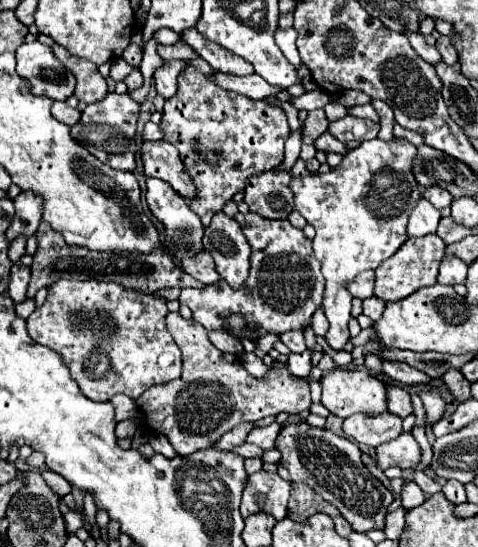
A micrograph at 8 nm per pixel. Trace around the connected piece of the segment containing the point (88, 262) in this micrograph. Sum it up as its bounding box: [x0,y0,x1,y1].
[27,222,203,298]

